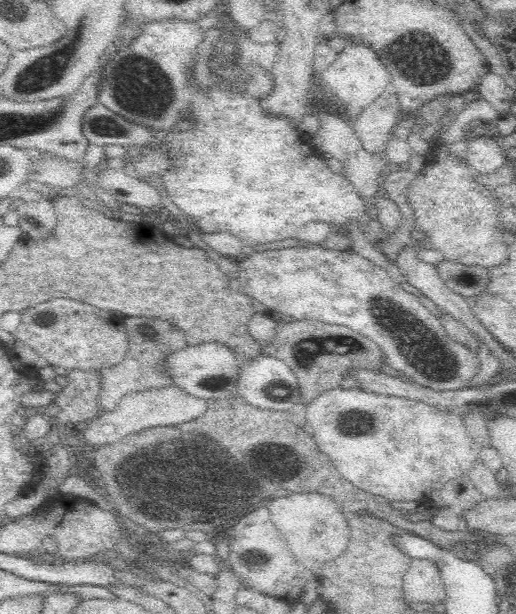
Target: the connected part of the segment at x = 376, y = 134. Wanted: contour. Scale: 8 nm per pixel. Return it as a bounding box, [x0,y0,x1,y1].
[352,92,403,155]

